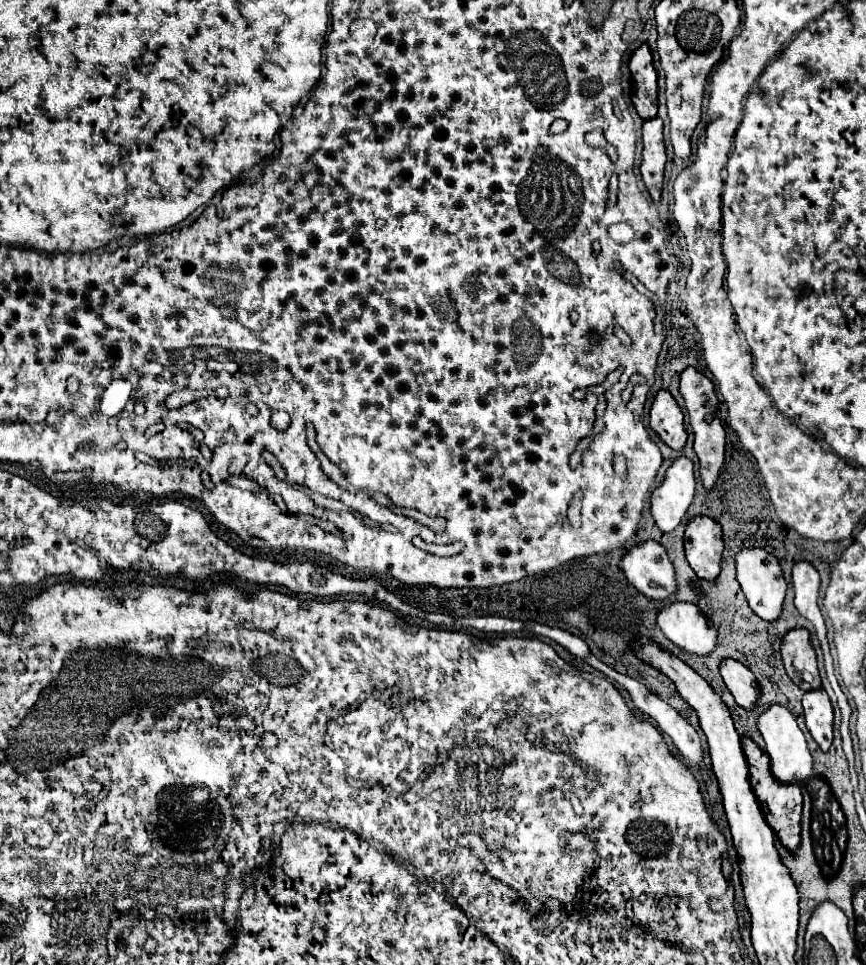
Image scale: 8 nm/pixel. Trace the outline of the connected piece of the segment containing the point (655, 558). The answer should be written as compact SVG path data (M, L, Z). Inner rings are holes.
M648 539L634 545L620 561L620 569L626 579L650 599L668 599L676 593L674 567L668 559L666 549Z

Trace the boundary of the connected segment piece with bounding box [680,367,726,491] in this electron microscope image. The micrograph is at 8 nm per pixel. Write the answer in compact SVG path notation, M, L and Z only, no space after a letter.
M688 367L680 377L680 393L684 397L684 403L686 403L686 409L690 415L690 427L694 431L694 451L700 459L700 479L704 483L704 489L710 491L716 485L716 479L724 465L724 443L726 443L726 433L724 433L722 421L720 421L714 385L706 375Z

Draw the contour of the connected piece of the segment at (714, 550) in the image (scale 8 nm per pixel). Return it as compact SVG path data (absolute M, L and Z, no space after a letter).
M694 517L684 531L686 559L700 579L712 581L720 573L720 559L724 551L722 529L710 517Z

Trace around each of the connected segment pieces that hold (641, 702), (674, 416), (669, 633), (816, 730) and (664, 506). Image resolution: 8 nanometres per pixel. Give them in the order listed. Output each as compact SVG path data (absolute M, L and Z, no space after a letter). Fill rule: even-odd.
M618 675L616 681L630 693L634 707L640 709L644 715L648 715L650 719L654 719L656 725L672 739L672 743L678 747L678 751L688 763L696 765L702 761L700 735L676 709L672 709L666 701L650 693L646 685L628 675Z
M662 389L658 391L652 409L650 409L650 427L652 431L672 449L680 451L686 443L686 431L684 431L684 415L674 401L674 397Z
M676 601L658 611L656 617L662 633L680 649L694 655L708 655L716 645L716 631L694 603Z
M822 687L806 691L802 707L810 735L824 751L828 751L828 747L832 745L832 719L834 719L828 693Z
M678 457L666 471L664 481L650 495L650 513L666 533L674 531L694 501L694 467L688 457Z

